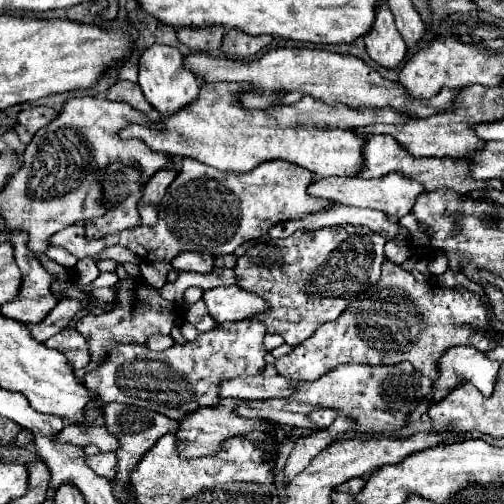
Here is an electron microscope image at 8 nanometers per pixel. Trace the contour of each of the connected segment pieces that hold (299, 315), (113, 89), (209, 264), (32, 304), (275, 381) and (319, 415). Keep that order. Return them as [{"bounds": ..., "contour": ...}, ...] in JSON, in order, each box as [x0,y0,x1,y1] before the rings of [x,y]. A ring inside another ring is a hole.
[{"bounds":[233,226,385,346],"contour":[[[333,226],[283,240],[255,242],[237,258],[233,272],[237,286],[261,296],[269,304],[269,310],[247,320],[259,320],[267,326],[269,334],[279,334],[289,346],[299,346],[321,324],[339,318],[353,296],[379,282],[385,262],[383,246],[385,240],[381,236],[357,226]],[[353,234],[365,240],[365,244],[357,244],[359,238],[353,238]],[[367,240],[371,242],[367,244]]]},{"bounds":[107,80,153,114],"contour":[[[117,80],[113,86],[107,88],[107,98],[109,100],[121,100],[127,102],[129,106],[133,106],[135,110],[149,114],[153,110],[153,106],[145,100],[141,88],[135,82],[127,82],[127,80]]]},{"bounds":[173,252,213,272],"contour":[[[183,252],[173,258],[173,268],[183,272],[211,272],[213,270],[213,256],[209,254],[195,254],[195,252]]]},{"bounds":[1,232,57,324],"contour":[[[23,232],[11,234],[11,244],[15,248],[15,260],[17,266],[21,268],[23,282],[15,300],[5,302],[1,306],[3,316],[19,320],[23,324],[41,322],[49,314],[49,310],[57,304],[57,298],[49,290],[53,276],[37,262],[35,254],[27,250],[25,242],[27,236]]]},{"bounds":[219,376,291,400],"contour":[[[283,376],[263,378],[231,378],[227,382],[219,382],[219,398],[235,398],[235,400],[255,400],[255,398],[283,398],[291,394],[291,382]]]},{"bounds":[309,408,337,428],"contour":[[[315,408],[315,410],[309,414],[309,418],[313,420],[315,428],[327,428],[327,426],[335,420],[335,414],[337,414],[335,408]]]}]

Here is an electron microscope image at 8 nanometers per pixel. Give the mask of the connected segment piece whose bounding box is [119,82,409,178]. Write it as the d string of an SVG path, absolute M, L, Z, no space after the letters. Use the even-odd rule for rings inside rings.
M203 84L199 98L195 98L191 106L185 106L171 118L159 120L163 128L131 124L119 132L119 138L137 138L155 152L181 158L189 156L223 172L249 172L261 162L287 160L311 170L319 178L327 178L351 176L363 166L363 136L355 134L357 126L377 122L395 124L409 118L387 108L355 110L341 104L325 104L311 96L303 96L299 104L277 104L267 110L247 110L235 102L239 92L237 84Z

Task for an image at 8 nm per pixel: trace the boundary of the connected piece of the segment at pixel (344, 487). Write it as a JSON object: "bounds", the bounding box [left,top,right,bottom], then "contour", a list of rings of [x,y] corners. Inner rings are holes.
{"bounds":[336,478,365,495],"contour":[[[353,478],[343,484],[339,485],[336,490],[339,492],[346,492],[353,495],[358,494],[365,485],[363,478]]]}

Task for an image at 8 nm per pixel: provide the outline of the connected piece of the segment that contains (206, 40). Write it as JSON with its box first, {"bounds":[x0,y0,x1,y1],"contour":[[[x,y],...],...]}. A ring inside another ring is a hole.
{"bounds":[177,26,223,54],"contour":[[[211,26],[211,28],[179,28],[177,40],[191,48],[193,52],[207,52],[213,54],[219,50],[223,40],[223,26]]]}

